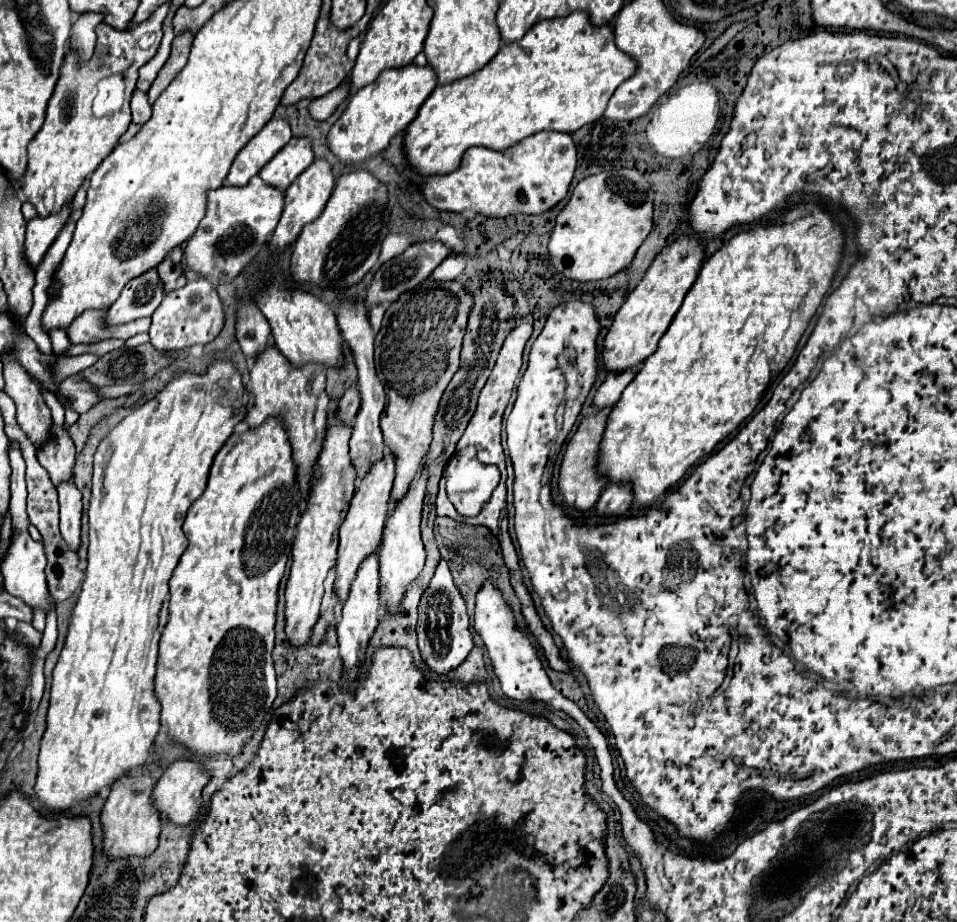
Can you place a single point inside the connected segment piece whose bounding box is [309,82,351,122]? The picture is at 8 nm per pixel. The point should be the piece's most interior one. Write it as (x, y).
(321, 109)

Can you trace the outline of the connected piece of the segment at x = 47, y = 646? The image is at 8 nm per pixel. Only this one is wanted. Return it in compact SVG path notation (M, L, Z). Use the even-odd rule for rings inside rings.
M55 607L46 612L46 626L43 631L43 637L40 644L40 650L43 655L51 652L56 644L58 637L57 615Z

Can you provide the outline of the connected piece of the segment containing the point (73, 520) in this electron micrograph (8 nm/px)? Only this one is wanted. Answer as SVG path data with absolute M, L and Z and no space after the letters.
M61 482L57 486L59 492L59 508L61 508L61 534L65 542L77 550L79 534L81 534L81 492L77 486L69 482Z

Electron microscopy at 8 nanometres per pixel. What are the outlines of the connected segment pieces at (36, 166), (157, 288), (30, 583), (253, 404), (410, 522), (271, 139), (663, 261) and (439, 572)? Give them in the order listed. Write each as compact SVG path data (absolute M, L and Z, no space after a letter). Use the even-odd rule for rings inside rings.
M169 2L159 6L143 24L123 32L101 22L95 30L95 52L87 64L81 62L75 52L65 54L55 96L49 102L43 128L29 142L29 166L21 178L19 198L33 202L39 216L49 216L52 211L59 212L59 208L63 208L75 196L83 180L109 156L109 152L117 146L119 136L131 124L130 100L137 82L137 70L155 56L163 38L161 26L167 12Z
M151 268L129 280L121 290L121 296L109 308L107 324L123 324L135 318L151 316L163 300L163 282L157 274L157 268Z
M9 446L9 460L11 460L11 514L13 514L13 540L11 540L11 546L9 546L9 552L7 556L3 558L1 562L1 572L5 576L5 590L17 598L21 598L25 604L29 606L39 606L43 610L47 610L53 600L49 598L49 592L47 592L47 580L45 580L45 552L43 552L43 544L41 542L35 542L29 532L27 532L27 526L29 526L29 520L27 520L27 512L25 512L25 498L27 498L27 488L25 488L25 460L19 452L19 448L13 448Z
M267 344L267 348L255 358L249 370L247 382L247 416L245 422L249 426L259 426L267 416L281 416L287 432L291 436L293 446L293 460L297 464L297 482L303 494L307 494L311 468L319 456L319 446L323 444L325 428L327 428L327 408L329 396L325 392L325 368L321 364L305 364L293 366L287 358L281 356L275 344Z
M423 466L417 474L417 478L409 484L409 490L403 498L399 498L387 516L383 540L379 546L379 572L381 572L381 596L385 598L385 608L391 612L397 612L399 600L403 598L403 592L407 590L407 584L413 582L425 564L425 548L421 542L419 522L421 522L421 510L423 510L423 498L425 498L425 484L427 484L427 468Z
M271 118L235 156L227 182L231 186L245 186L249 178L259 170L291 140L291 128L285 118Z
M679 236L675 242L667 244L657 254L641 282L629 292L625 304L615 314L613 324L605 336L603 362L609 372L623 372L643 362L657 350L657 342L661 340L673 316L681 308L685 294L689 292L697 278L697 272L701 270L703 258L705 250L695 236Z
M441 558L431 584L425 588L421 602L419 602L419 622L417 622L417 636L419 636L419 650L423 660L431 670L437 674L447 674L449 670L457 668L473 648L473 638L469 632L469 616L465 608L465 600L459 594L459 588L453 582L447 562Z

